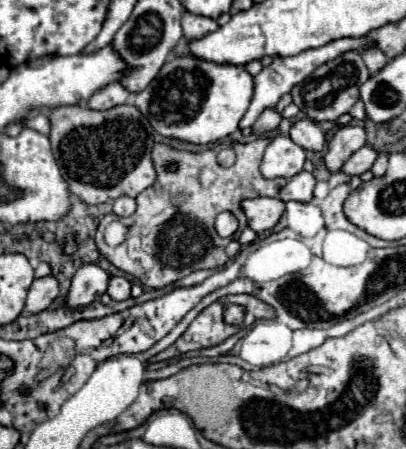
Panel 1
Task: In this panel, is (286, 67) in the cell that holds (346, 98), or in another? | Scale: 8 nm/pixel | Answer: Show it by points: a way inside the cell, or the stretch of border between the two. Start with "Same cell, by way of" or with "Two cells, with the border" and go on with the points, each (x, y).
Two cells, with the border (291, 94), (294, 86), (301, 84), (306, 78), (309, 78), (320, 66), (348, 52), (361, 52)

